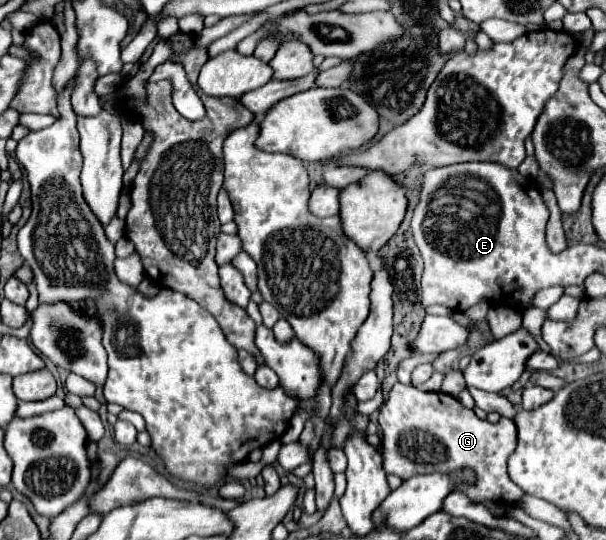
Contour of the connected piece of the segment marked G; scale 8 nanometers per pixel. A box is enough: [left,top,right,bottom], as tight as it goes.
[378,383,524,503]

